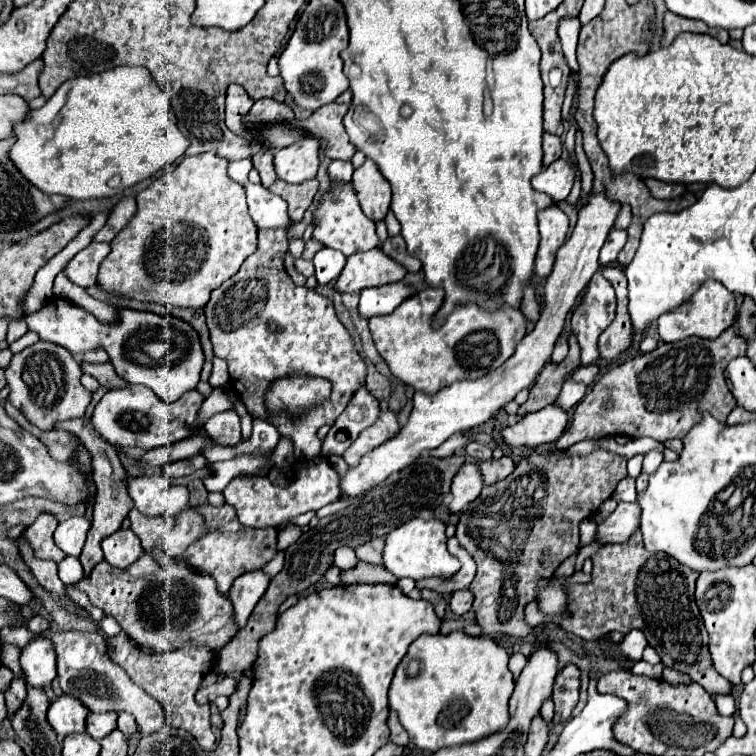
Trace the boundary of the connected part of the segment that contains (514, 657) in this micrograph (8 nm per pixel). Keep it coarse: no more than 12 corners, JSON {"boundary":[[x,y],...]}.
{"boundary":[[511,654],[509,670],[513,678],[521,674],[527,664],[523,654]]}

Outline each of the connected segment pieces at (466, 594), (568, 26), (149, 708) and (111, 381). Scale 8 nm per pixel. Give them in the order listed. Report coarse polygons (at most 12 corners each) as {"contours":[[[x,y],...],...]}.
{"contours":[[[469,588],[455,590],[449,610],[463,616],[471,610],[473,592]],[[561,20],[561,46],[569,68],[579,72],[575,58],[579,20]],[[45,632],[61,688],[89,712],[129,712],[141,736],[165,710],[105,652],[99,632]],[[81,362],[81,370],[97,378],[105,388],[127,384],[117,376],[111,362]]]}

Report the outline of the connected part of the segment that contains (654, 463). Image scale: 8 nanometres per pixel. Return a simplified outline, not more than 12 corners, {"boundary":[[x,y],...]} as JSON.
{"boundary":[[659,450],[647,452],[643,472],[653,474],[663,462]]}

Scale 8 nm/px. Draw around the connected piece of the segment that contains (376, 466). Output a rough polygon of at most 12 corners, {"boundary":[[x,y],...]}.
{"boundary":[[603,192],[547,276],[533,332],[501,368],[415,392],[409,420],[339,480],[363,496],[423,450],[485,424],[549,360],[611,232]]}

